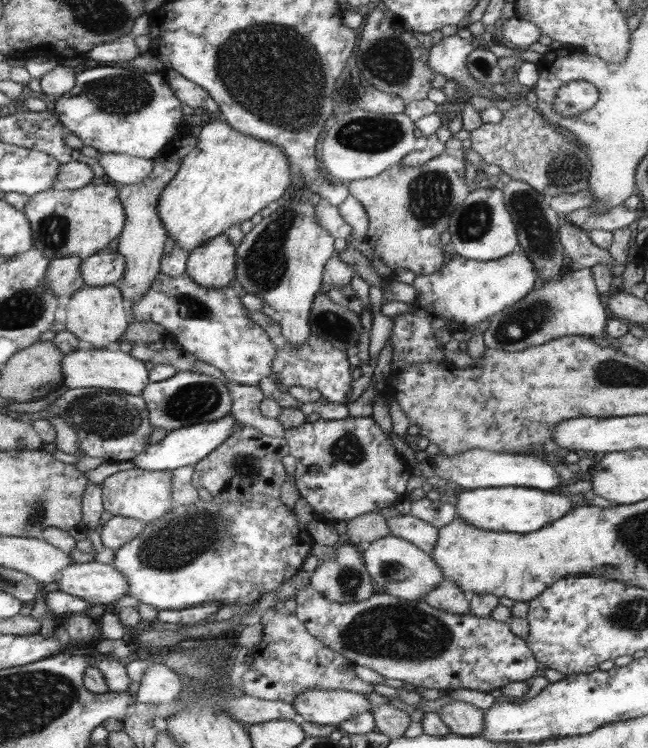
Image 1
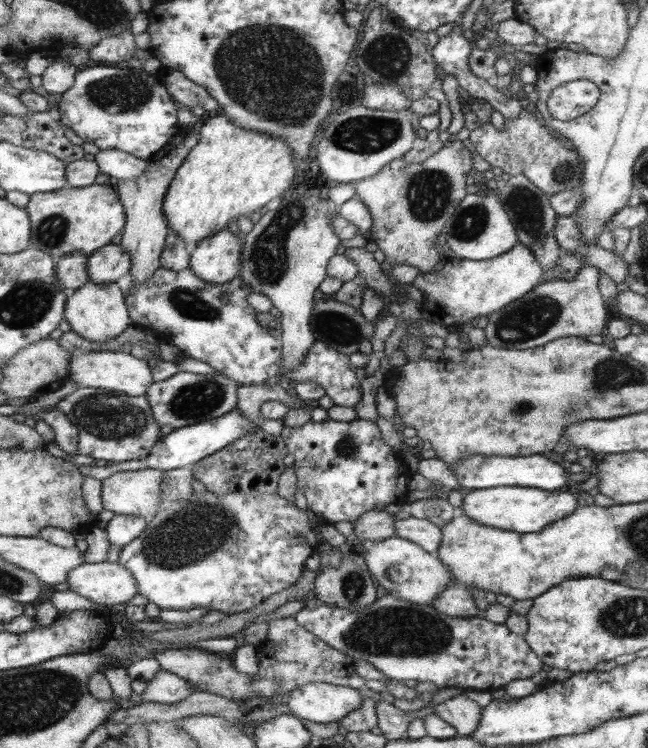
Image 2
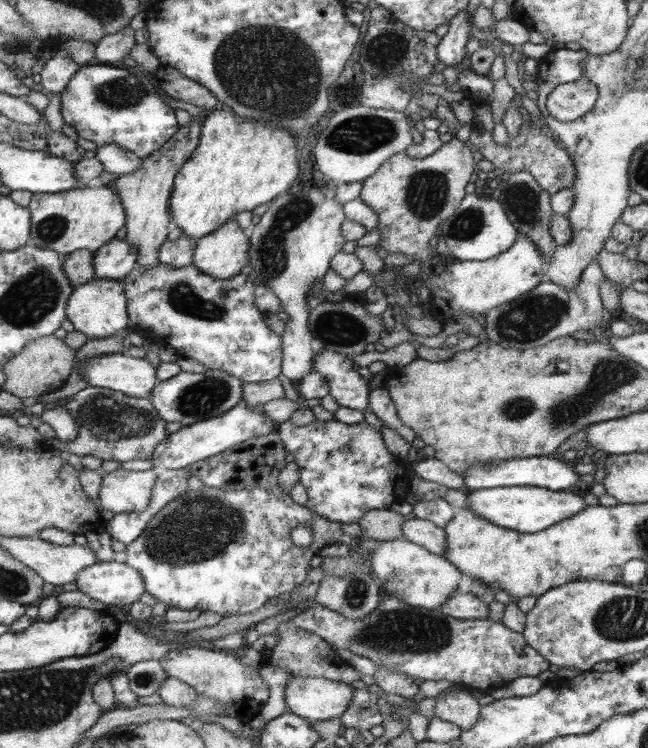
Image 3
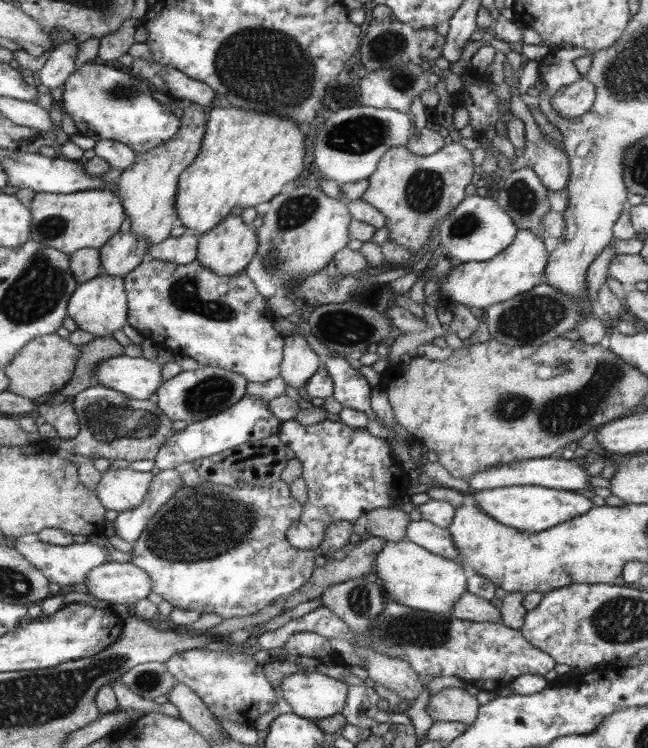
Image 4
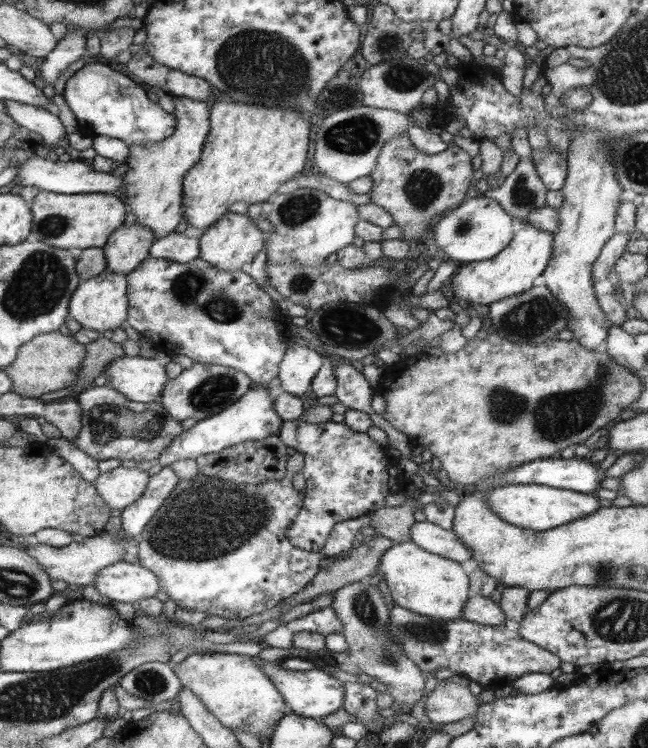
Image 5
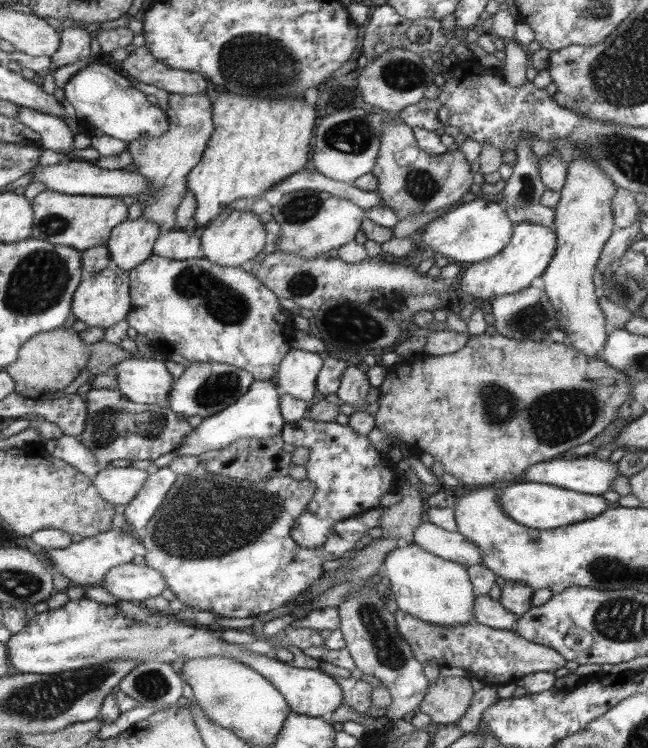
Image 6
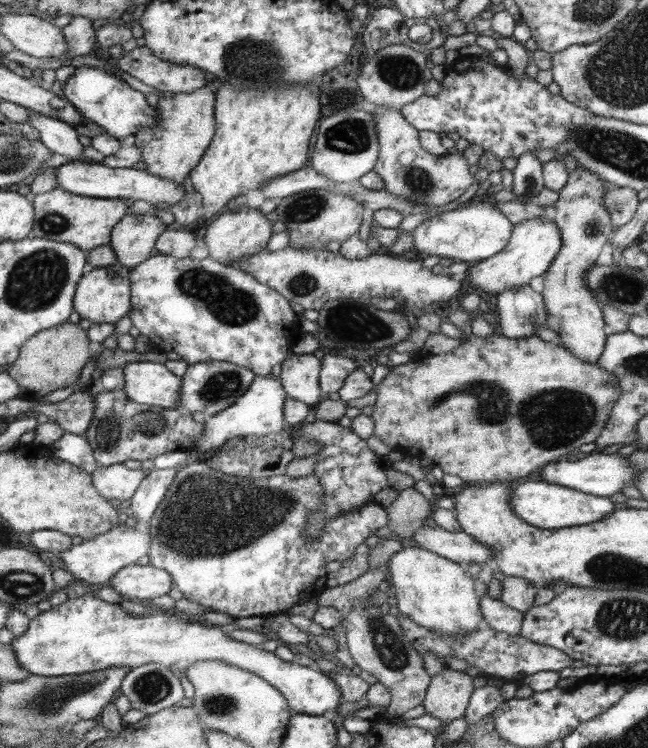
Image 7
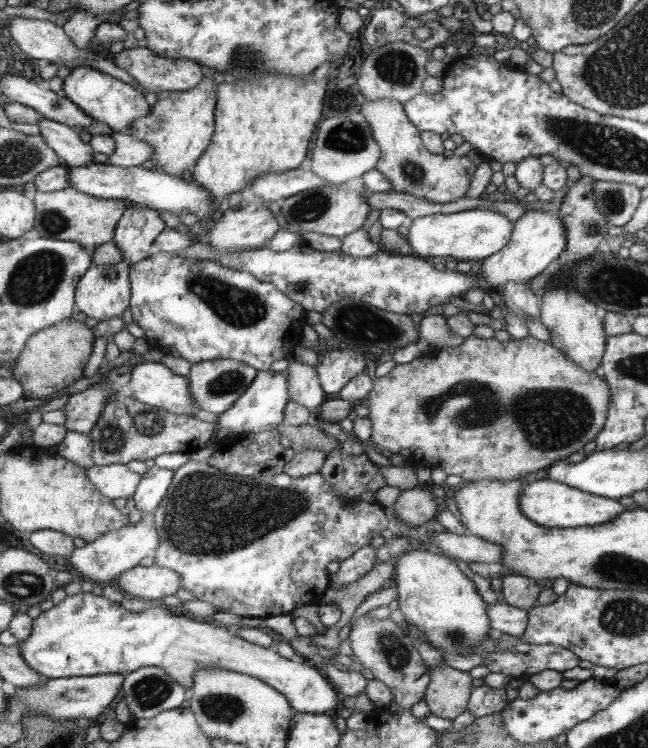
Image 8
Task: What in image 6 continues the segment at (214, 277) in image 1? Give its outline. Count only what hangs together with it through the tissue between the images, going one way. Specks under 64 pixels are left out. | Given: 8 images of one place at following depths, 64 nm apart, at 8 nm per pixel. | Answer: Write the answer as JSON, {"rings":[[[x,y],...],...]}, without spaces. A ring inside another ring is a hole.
{"rings":[[[229,210],[202,230],[199,235],[202,254],[206,260],[232,268],[240,268],[246,261],[256,259],[266,242],[265,218],[250,211]]]}

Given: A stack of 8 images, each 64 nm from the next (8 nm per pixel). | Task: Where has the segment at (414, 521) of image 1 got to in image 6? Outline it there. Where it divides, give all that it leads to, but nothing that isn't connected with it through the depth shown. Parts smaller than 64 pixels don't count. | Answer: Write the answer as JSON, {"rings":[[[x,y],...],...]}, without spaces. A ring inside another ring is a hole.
{"rings":[[[422,522],[414,531],[413,542],[427,552],[455,561],[468,568],[482,563],[482,553],[473,542],[458,531],[450,532],[429,522]]]}

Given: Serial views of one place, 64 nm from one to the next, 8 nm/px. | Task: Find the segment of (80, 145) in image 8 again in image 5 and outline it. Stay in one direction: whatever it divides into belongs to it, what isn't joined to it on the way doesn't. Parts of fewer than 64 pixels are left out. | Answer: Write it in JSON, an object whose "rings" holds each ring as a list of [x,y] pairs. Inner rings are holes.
{"rings":[[[4,100],[4,106],[5,112],[16,121],[16,124],[42,135],[43,141],[50,146],[68,134],[58,115],[52,114],[44,107],[15,100]]]}

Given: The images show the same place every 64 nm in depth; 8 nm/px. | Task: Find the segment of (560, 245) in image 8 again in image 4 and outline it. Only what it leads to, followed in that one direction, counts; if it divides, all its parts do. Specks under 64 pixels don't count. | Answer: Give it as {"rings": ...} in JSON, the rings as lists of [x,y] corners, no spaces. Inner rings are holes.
{"rings":[[[527,229],[519,230],[515,242],[506,250],[496,255],[494,259],[484,262],[461,263],[437,282],[437,292],[441,296],[441,307],[451,304],[464,304],[468,308],[494,307],[515,296],[528,293],[538,286],[540,278],[546,275],[546,266],[550,255],[544,245],[544,237]]]}

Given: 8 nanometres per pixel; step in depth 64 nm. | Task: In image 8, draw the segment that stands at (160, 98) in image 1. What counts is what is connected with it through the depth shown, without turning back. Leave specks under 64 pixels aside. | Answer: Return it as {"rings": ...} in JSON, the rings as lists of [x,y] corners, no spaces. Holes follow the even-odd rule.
{"rings":[[[90,66],[72,68],[70,75],[64,79],[65,97],[79,105],[88,116],[97,123],[107,125],[113,132],[124,132],[124,128],[135,122],[136,119],[150,114],[150,106],[140,92],[136,92],[130,84],[116,80],[100,70],[92,70]]]}

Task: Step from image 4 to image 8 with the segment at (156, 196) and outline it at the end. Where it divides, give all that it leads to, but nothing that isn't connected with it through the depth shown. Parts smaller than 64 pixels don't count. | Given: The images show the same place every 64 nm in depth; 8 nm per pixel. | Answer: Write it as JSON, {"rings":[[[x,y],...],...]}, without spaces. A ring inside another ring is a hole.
{"rings":[[[205,71],[204,79],[194,89],[158,93],[152,112],[136,119],[129,128],[124,128],[124,132],[152,147],[149,159],[154,163],[155,170],[172,176],[182,176],[186,170],[193,168],[211,143],[214,132],[214,108],[218,104],[216,97],[216,82],[208,80]]]}

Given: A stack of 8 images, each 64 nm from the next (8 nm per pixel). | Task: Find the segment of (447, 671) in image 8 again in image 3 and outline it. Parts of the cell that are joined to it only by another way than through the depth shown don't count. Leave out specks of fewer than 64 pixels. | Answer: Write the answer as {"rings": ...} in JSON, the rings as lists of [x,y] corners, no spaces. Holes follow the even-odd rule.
{"rings":[[[450,689],[436,698],[435,717],[456,726],[461,731],[470,730],[479,722],[480,702],[467,691]]]}

